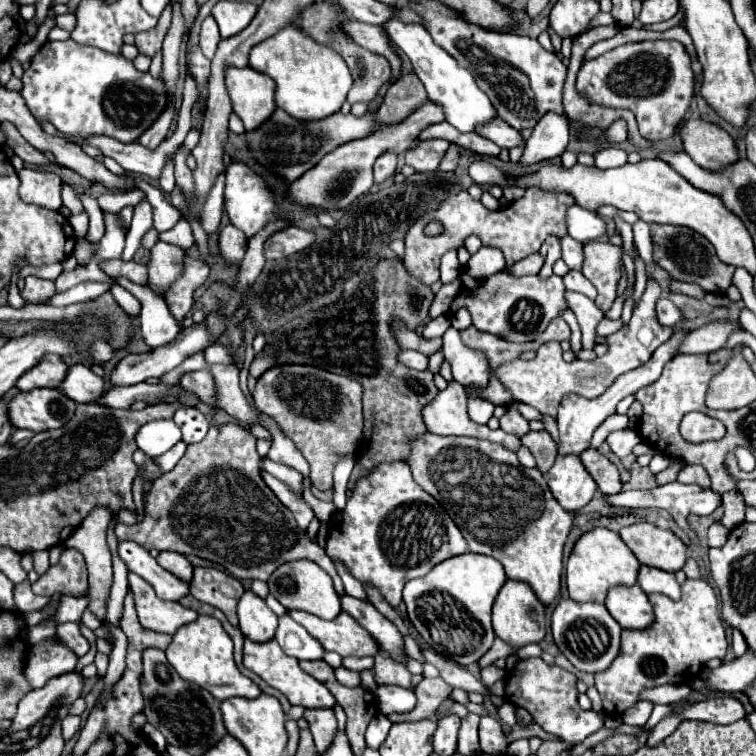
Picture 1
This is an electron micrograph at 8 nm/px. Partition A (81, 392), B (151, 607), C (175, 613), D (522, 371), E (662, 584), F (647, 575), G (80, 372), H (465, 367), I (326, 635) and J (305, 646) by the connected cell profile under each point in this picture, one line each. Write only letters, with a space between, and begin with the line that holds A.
A G
B C
D
E F
H
I
J

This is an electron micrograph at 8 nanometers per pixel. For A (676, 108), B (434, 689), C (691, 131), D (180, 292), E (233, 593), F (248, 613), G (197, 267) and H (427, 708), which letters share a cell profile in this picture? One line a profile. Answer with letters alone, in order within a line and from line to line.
A
B H
C
D G
E
F

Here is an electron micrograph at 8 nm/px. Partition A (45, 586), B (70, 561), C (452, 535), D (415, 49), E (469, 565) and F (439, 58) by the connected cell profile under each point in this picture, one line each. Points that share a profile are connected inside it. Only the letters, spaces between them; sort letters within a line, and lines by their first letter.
A B
C
D F
E

